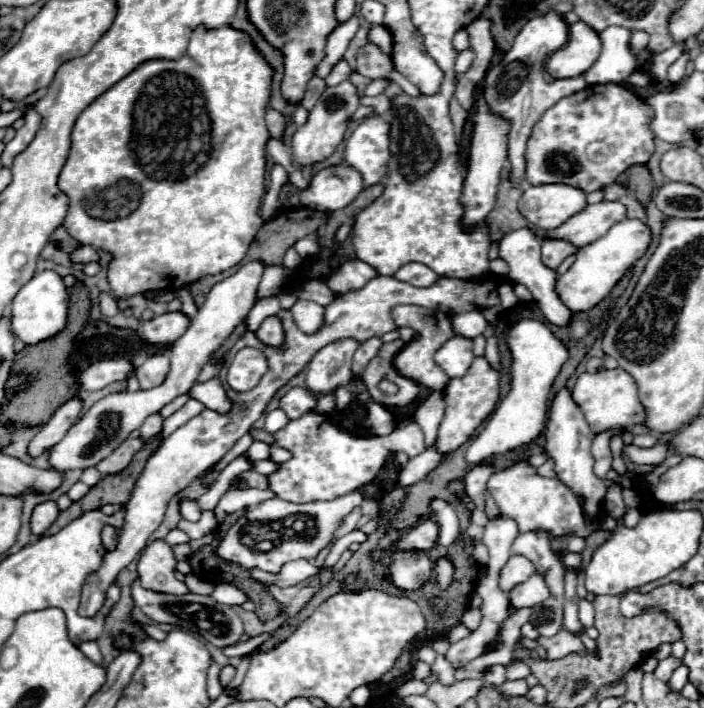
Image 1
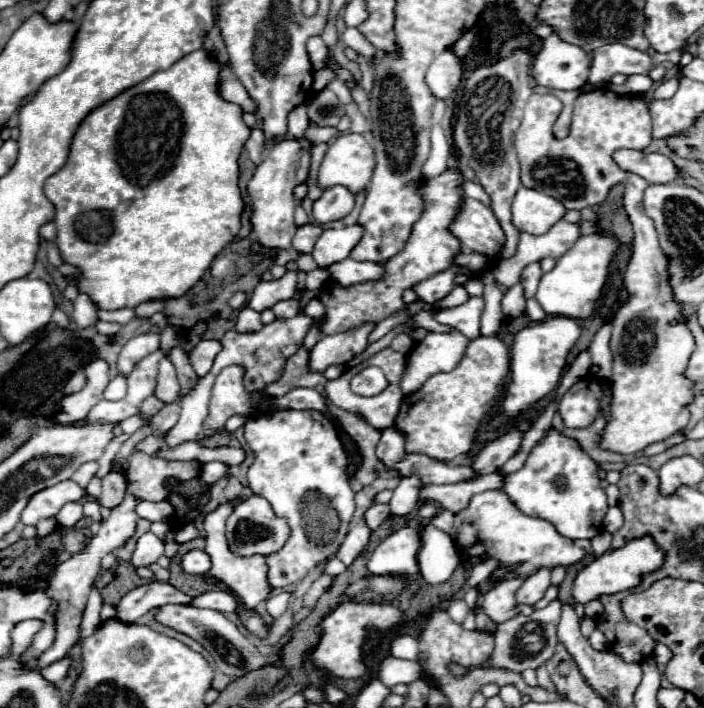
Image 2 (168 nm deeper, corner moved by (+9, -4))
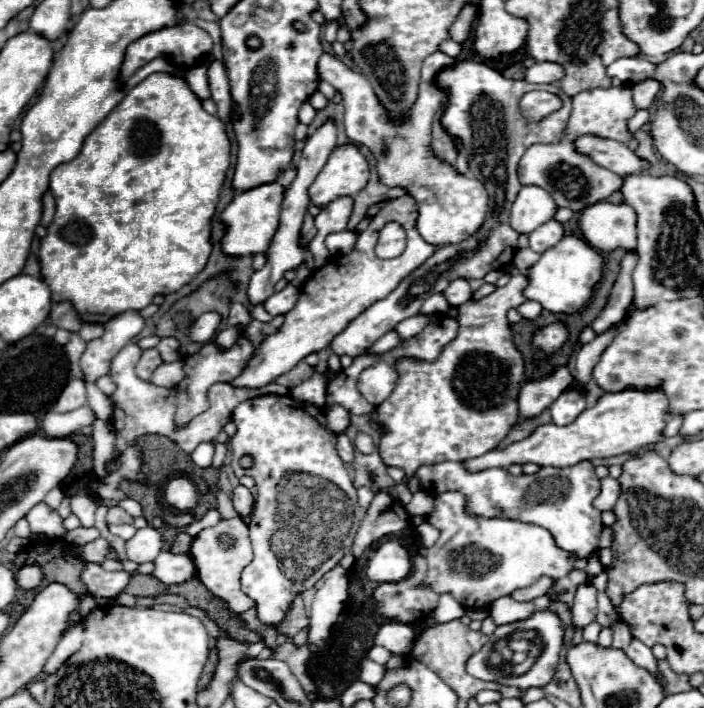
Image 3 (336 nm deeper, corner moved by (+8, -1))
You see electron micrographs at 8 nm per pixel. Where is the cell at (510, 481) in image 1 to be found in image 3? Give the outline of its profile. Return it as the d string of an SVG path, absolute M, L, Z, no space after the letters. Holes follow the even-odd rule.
M445 492L435 496L435 510L427 516L441 532L437 544L427 550L425 578L425 584L437 594L453 594L465 608L487 608L497 596L531 586L541 576L557 580L573 570L577 556L559 548L549 530L521 520L475 516L465 512L465 508L465 494Z

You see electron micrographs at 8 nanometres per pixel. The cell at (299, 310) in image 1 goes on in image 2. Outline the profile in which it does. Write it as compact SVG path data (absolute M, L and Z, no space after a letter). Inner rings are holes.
M292 297L292 299L286 299L286 301L278 301L278 303L272 307L272 313L274 313L278 319L296 317L296 315L298 315L298 299Z

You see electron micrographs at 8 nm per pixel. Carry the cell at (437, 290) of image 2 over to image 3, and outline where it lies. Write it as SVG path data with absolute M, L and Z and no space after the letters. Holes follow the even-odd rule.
M465 278L451 280L449 286L443 290L443 296L447 298L447 302L451 306L461 306L471 298L471 286L469 286L469 282Z

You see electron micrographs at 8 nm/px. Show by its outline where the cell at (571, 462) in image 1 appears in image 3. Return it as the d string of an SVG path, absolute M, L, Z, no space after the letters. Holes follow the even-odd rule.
M439 462L431 466L421 466L417 470L421 488L429 494L441 494L449 490L465 492L469 500L467 508L479 516L493 518L513 518L521 522L531 522L547 528L557 546L577 554L577 558L587 556L597 548L599 534L603 530L601 510L593 508L593 500L599 496L601 482L595 474L591 462L579 462L571 468L551 468L543 466L535 474L513 476L505 468L487 468L481 472L469 472L463 462Z

